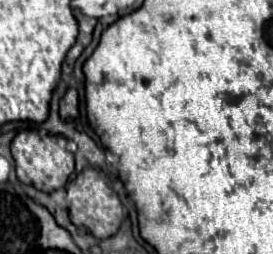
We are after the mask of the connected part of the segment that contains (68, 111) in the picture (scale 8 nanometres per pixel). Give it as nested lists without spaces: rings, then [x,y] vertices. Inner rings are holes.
[[[69,88],[60,101],[59,114],[65,120],[75,120],[79,116],[79,94],[74,88]]]

